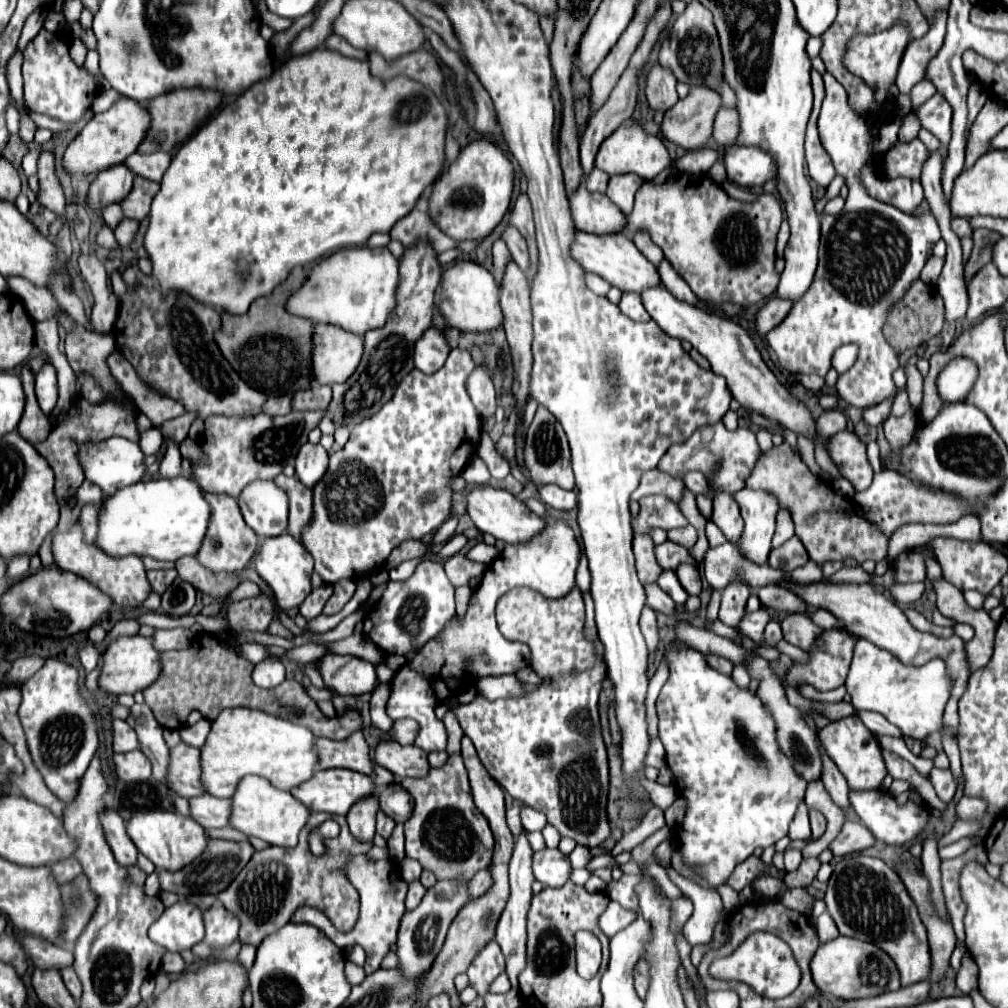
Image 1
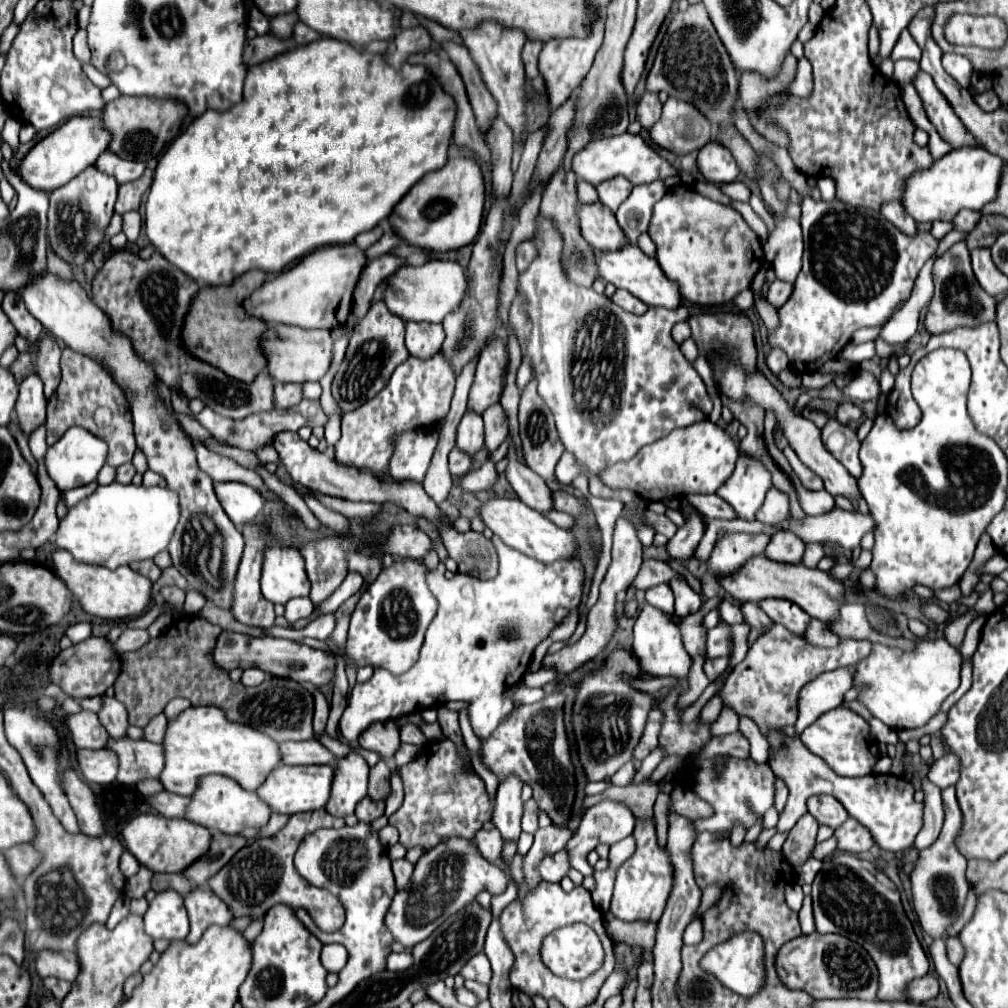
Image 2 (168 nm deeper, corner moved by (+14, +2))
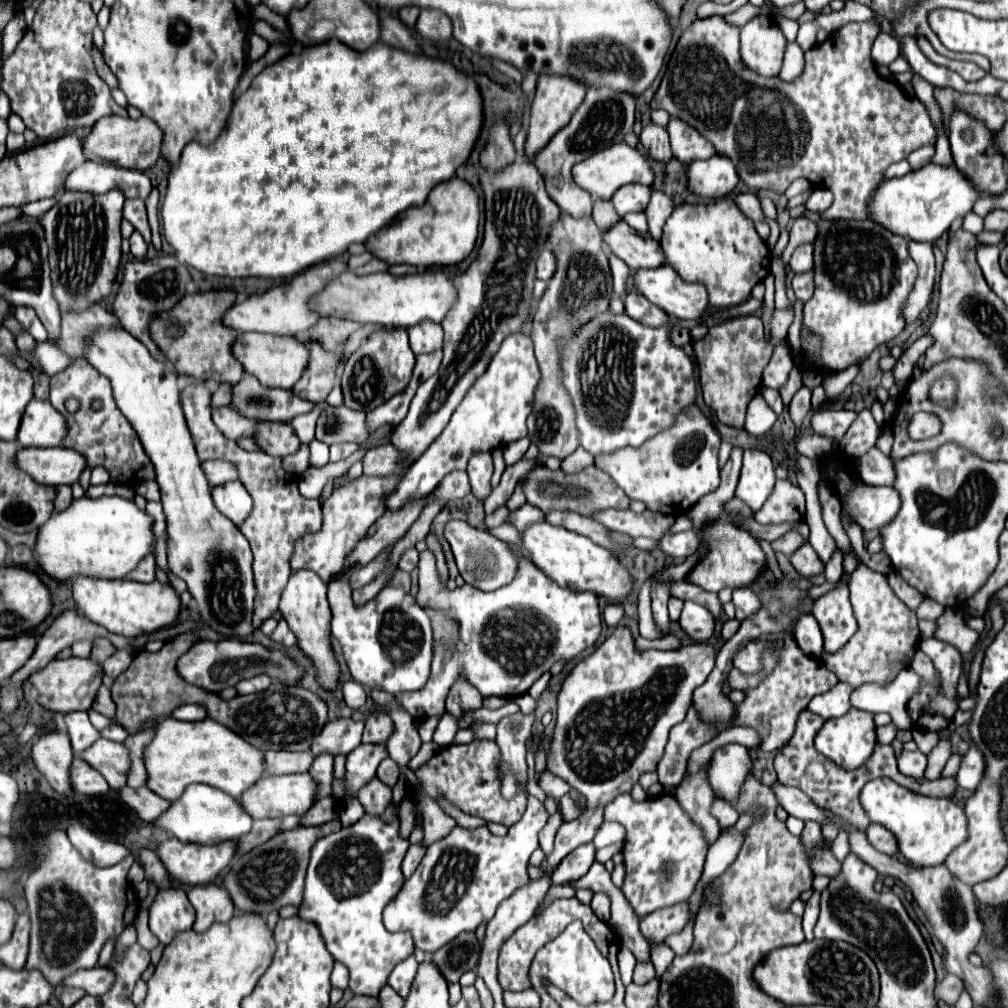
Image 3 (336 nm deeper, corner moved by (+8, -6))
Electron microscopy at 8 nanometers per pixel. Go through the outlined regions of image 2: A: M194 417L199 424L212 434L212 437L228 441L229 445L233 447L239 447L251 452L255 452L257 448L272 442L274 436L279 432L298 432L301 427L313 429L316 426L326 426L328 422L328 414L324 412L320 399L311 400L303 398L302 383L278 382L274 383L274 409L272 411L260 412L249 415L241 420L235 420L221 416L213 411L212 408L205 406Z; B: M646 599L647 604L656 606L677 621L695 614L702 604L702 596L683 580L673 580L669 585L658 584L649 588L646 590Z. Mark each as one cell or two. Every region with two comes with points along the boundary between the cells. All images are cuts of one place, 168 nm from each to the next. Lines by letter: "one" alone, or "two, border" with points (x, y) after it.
A: two, border (303, 399), (295, 406), (274, 409)
B: two, border (669, 585), (673, 594), (673, 615)

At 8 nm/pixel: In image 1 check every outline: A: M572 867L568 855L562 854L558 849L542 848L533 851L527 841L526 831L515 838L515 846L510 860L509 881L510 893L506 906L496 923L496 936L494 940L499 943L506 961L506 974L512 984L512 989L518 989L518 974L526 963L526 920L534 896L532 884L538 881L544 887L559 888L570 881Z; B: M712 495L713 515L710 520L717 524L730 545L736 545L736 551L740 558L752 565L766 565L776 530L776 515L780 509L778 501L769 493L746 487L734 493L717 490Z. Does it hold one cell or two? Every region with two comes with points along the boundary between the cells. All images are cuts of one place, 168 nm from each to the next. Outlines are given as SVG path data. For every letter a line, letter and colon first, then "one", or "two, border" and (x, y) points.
A: two, border (534, 851), (531, 855), (531, 873), (535, 880)
B: two, border (734, 493), (743, 521), (736, 544)

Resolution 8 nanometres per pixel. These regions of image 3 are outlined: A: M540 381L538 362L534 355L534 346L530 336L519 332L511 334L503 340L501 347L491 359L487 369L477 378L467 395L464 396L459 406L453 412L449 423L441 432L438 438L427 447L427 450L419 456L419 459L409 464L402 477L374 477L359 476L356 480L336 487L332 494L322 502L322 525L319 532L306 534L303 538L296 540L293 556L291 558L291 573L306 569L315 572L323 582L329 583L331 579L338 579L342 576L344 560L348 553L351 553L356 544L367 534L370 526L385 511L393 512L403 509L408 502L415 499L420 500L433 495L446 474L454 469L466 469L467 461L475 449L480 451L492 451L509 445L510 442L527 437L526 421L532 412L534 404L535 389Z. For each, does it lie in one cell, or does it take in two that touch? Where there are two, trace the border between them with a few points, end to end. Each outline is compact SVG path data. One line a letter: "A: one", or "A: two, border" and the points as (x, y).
A: two, border (400, 477), (397, 485), (383, 499), (383, 505), (386, 510)

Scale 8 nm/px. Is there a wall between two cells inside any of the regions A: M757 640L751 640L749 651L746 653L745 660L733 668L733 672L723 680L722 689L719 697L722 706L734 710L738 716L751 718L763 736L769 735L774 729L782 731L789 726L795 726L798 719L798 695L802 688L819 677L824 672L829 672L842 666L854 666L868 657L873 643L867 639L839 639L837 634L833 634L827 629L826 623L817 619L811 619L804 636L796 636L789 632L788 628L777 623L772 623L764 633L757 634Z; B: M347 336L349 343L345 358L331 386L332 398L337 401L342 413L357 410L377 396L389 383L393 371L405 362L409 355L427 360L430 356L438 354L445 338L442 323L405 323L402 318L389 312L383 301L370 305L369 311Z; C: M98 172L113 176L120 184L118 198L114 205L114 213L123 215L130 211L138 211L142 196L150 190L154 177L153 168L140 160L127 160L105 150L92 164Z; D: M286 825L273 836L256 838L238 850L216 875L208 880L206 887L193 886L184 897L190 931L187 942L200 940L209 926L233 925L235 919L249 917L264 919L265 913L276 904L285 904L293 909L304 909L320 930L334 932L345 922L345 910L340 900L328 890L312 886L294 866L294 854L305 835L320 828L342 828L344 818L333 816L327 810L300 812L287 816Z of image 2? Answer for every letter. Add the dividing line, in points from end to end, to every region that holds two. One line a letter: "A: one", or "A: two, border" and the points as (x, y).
A: two, border (804, 636), (810, 643), (818, 647), (834, 647), (840, 639)
B: two, border (406, 323), (404, 325), (403, 342), (409, 354)
C: two, border (147, 166), (139, 177), (120, 184)
D: two, border (206, 886), (227, 906), (234, 919)

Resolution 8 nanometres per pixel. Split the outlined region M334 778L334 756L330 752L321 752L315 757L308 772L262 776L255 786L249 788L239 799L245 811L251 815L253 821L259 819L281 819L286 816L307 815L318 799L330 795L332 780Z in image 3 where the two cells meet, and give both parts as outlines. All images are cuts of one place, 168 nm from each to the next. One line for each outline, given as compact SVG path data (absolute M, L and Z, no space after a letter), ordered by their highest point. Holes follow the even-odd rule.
M321 752L315 757L315 761L313 761L308 773L315 778L319 786L318 799L330 795L334 778L334 756L330 752Z
M308 772L276 775L276 776L262 776L257 781L255 786L249 788L239 799L239 802L245 811L251 815L253 821L259 819L281 819L286 816L300 816L307 815L313 805L318 801L317 793L319 793L319 786L315 778Z

